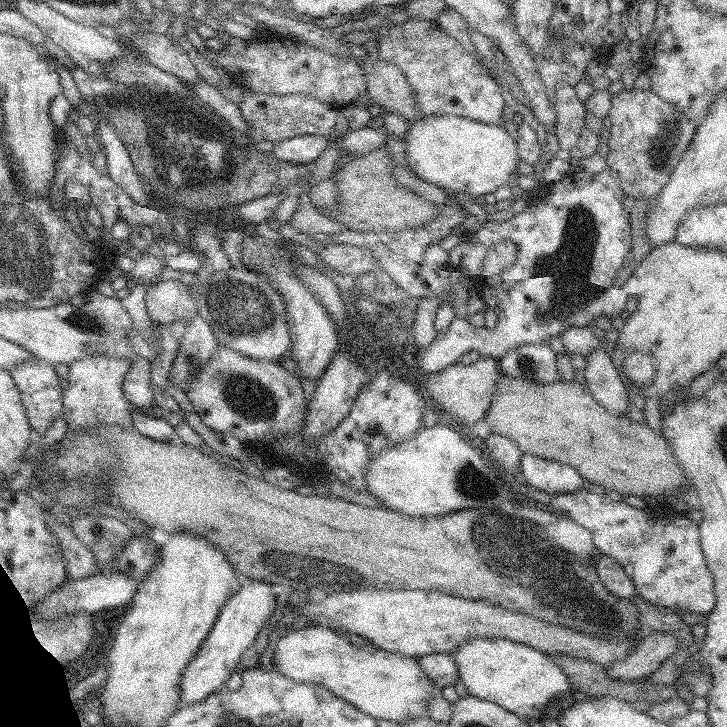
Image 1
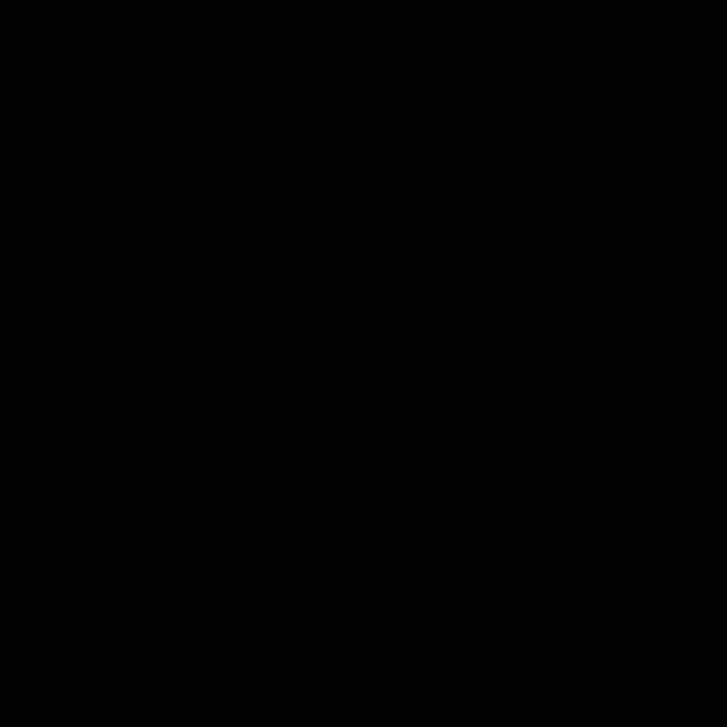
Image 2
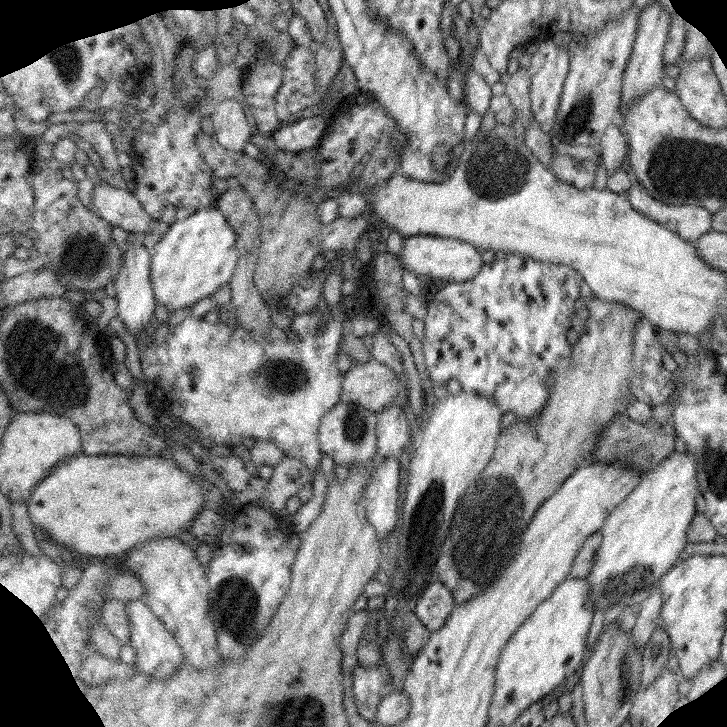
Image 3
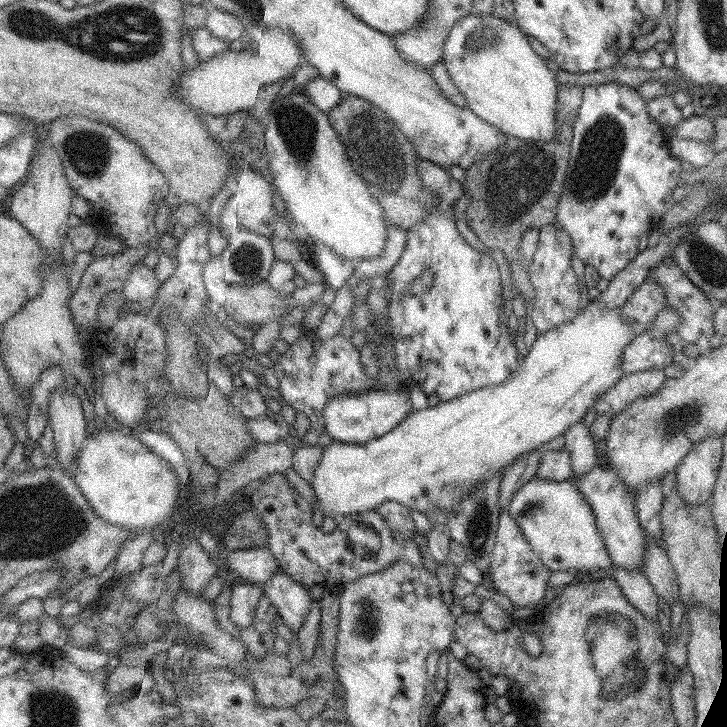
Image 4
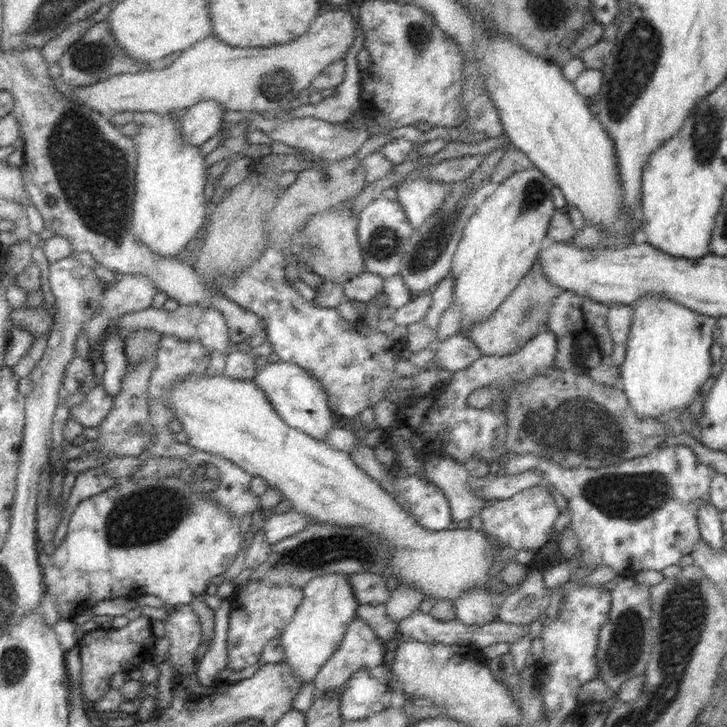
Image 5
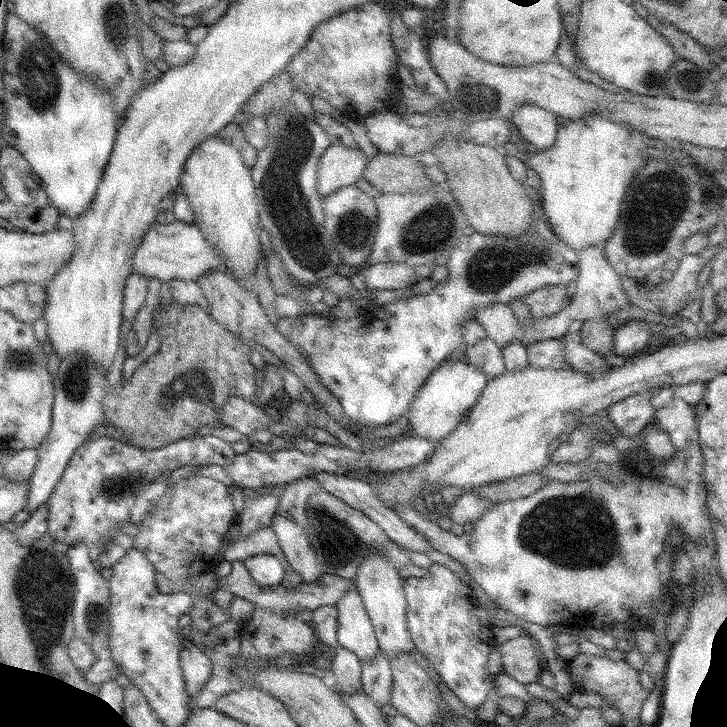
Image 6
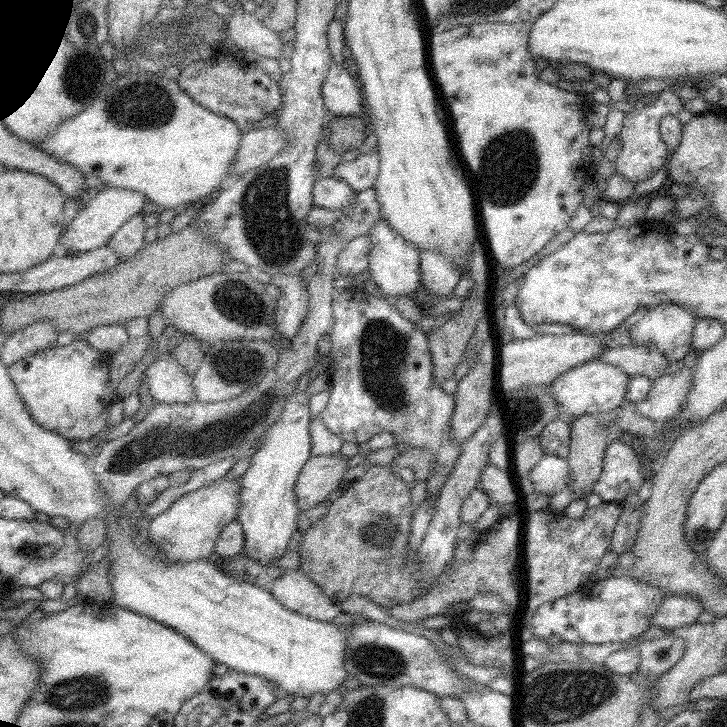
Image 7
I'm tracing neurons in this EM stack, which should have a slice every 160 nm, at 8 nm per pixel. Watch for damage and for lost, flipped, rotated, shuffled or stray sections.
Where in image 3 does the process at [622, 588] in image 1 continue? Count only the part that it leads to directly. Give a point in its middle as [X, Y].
[435, 607]

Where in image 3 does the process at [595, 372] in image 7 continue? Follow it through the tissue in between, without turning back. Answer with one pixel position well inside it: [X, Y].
[645, 70]

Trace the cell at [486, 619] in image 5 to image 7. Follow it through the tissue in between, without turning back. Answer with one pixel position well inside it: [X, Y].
[550, 474]

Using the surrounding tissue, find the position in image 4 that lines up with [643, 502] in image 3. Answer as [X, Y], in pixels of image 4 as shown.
[523, 122]

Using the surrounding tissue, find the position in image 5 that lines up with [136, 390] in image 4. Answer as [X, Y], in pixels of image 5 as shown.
[238, 188]

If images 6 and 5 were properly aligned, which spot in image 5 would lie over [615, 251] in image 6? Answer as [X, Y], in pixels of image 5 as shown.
[134, 238]

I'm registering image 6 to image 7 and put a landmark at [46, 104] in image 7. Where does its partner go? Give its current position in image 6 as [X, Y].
[635, 45]

